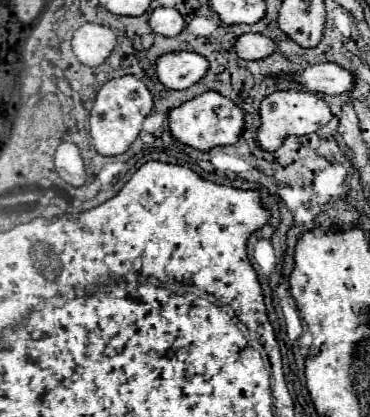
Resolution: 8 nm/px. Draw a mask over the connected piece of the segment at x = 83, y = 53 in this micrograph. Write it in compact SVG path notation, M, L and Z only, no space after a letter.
M82 24L72 38L76 58L86 66L100 66L116 46L116 34L108 26Z

